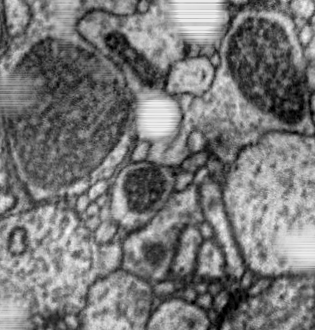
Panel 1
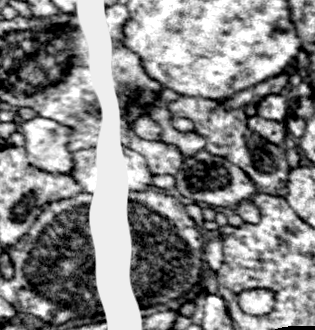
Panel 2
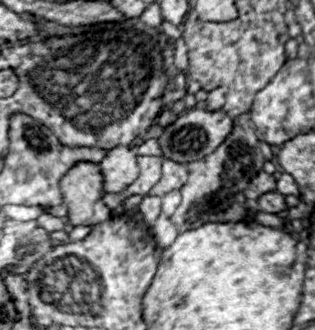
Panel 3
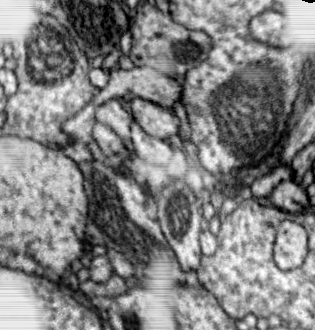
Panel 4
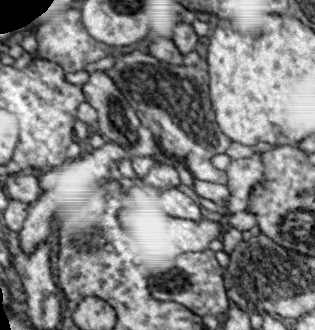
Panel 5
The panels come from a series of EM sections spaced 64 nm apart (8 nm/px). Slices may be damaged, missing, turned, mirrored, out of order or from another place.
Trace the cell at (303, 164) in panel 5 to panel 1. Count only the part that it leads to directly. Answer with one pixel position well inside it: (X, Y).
(260, 76)

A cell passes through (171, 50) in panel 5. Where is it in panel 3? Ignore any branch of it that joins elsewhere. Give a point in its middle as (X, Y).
(264, 181)

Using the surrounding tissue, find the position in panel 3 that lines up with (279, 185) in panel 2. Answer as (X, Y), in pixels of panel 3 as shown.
(245, 127)

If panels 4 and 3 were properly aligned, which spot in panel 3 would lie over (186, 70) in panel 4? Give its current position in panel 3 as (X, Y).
(56, 142)

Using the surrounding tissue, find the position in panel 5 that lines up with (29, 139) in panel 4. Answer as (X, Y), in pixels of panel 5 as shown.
(283, 147)

